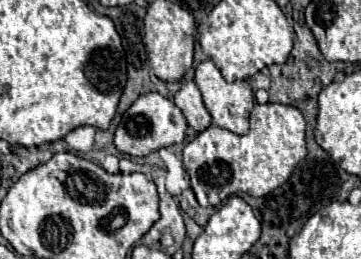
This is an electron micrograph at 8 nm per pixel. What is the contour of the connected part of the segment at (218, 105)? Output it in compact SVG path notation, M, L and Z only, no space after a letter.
M202 61L196 67L194 81L196 81L196 85L198 85L198 89L200 89L202 97L204 97L206 109L212 115L212 121L214 121L216 127L228 129L228 131L232 131L236 135L248 133L248 127L250 127L250 111L252 111L252 107L256 103L254 91L252 91L252 87L250 87L248 81L232 81L232 83L228 83L212 61Z

